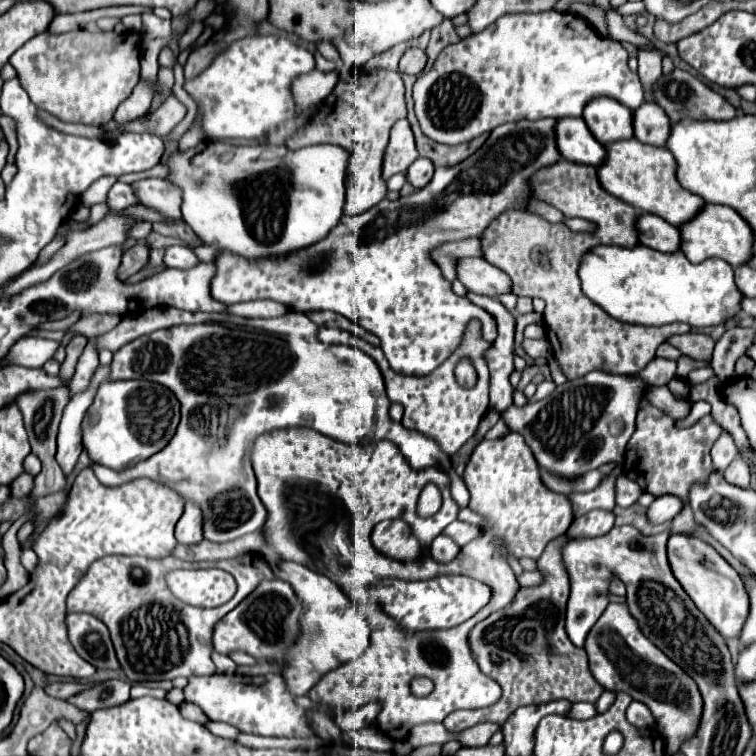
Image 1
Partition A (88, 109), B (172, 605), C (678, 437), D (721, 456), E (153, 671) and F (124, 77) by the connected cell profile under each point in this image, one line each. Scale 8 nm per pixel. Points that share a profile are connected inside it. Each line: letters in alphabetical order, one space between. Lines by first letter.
A F
B E
C
D

